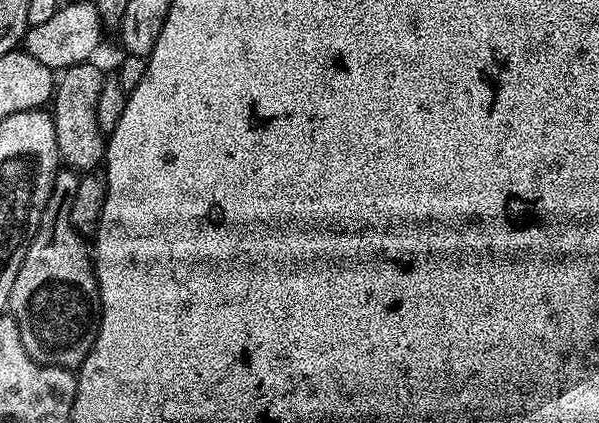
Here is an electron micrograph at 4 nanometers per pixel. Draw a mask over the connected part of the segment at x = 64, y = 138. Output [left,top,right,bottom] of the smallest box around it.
[50,63,106,173]

